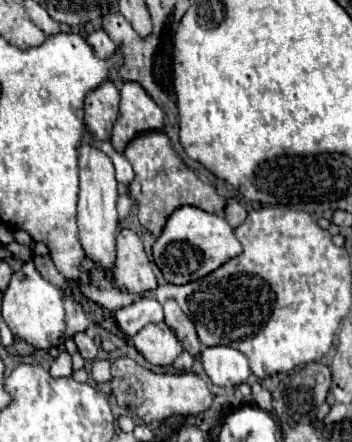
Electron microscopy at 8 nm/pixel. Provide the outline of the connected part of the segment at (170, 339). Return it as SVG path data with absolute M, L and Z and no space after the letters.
M166 323L146 325L134 337L128 337L128 343L152 365L172 365L174 359L182 353L182 347L176 335L168 329Z

